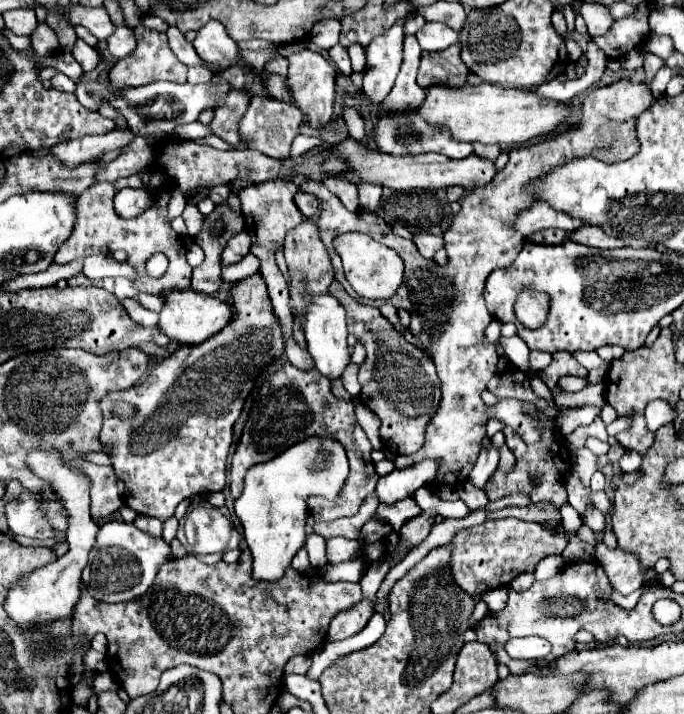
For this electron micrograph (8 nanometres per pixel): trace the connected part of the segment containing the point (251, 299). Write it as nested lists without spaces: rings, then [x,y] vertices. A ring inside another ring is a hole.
[[[252,275],[244,281],[238,281],[230,295],[236,315],[220,333],[212,335],[200,345],[178,347],[178,351],[174,351],[168,359],[150,369],[148,377],[138,387],[108,393],[108,397],[100,401],[104,425],[98,439],[104,447],[108,447],[108,457],[112,461],[124,505],[140,515],[166,521],[174,515],[174,509],[180,501],[194,495],[206,497],[208,493],[222,491],[226,487],[226,459],[232,445],[232,425],[240,417],[244,399],[254,387],[254,381],[262,375],[264,367],[284,355],[282,331],[276,315],[272,313],[272,303],[262,275]],[[120,401],[134,407],[132,419],[120,419],[112,411],[112,407]]]

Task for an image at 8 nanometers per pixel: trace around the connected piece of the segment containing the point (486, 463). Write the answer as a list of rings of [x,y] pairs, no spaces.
[[[490,441],[488,445],[482,447],[482,451],[480,451],[476,465],[474,465],[474,469],[472,469],[470,477],[468,477],[468,481],[470,481],[474,487],[482,489],[482,487],[486,485],[486,481],[490,479],[490,475],[496,471],[498,461],[500,461],[498,447]]]

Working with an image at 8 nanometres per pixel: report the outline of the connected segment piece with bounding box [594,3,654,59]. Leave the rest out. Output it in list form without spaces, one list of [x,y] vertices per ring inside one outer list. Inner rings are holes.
[[[652,3],[638,5],[632,15],[626,15],[612,23],[612,31],[616,31],[616,33],[606,33],[604,37],[594,37],[594,43],[608,57],[622,59],[628,51],[640,47],[644,43],[644,39],[650,35],[648,15],[650,15],[652,7],[654,7]]]

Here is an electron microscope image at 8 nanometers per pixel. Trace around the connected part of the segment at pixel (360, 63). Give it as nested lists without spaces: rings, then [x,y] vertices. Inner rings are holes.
[[[352,45],[352,47],[348,47],[348,53],[352,59],[352,71],[364,71],[364,67],[366,67],[364,49],[360,49],[360,45]]]

